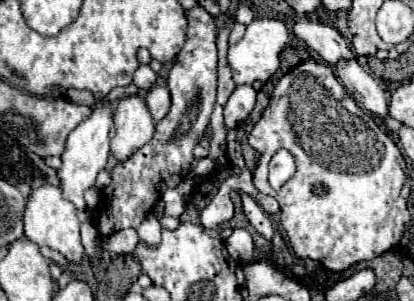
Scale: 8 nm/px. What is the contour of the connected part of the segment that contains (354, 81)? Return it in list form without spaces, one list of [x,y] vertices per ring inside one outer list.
[[[342,59],[334,69],[346,91],[360,103],[362,109],[378,117],[388,117],[388,99],[384,85],[378,79],[370,77],[358,59]]]

